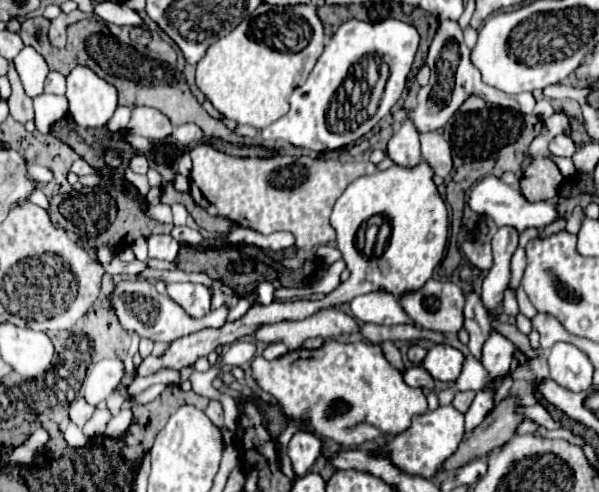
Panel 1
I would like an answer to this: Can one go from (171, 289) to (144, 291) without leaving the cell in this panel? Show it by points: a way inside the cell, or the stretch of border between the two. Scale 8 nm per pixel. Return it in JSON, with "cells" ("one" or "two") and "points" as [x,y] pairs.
{"cells":"two","points":[[163,291],[192,318],[200,319],[210,316],[213,309]]}

